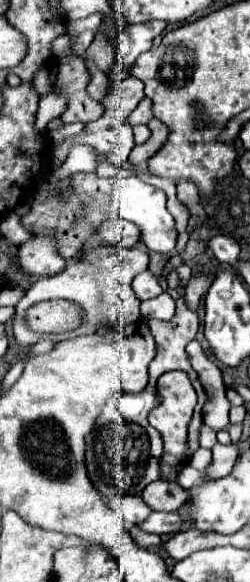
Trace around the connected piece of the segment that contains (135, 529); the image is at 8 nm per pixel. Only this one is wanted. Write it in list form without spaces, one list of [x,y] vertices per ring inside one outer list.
[[[137,525],[132,526],[129,532],[133,540],[138,542],[142,548],[154,548],[154,546],[158,546],[161,543],[161,537],[159,535],[146,534]]]

